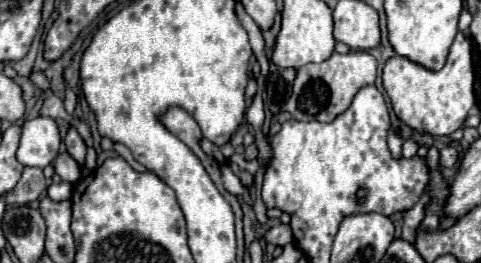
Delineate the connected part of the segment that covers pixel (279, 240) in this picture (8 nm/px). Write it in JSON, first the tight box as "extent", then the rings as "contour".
{"extent":[264,225,292,245],"contour":[[[276,225],[276,227],[270,227],[266,233],[264,233],[264,239],[268,243],[274,243],[274,245],[288,245],[292,243],[292,229],[290,225]]]}

